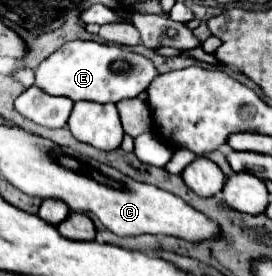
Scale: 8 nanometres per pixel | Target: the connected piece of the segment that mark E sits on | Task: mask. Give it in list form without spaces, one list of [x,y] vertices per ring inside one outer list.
[[[72,40],[38,66],[36,86],[52,96],[66,96],[74,102],[90,100],[98,104],[118,104],[120,100],[130,100],[146,92],[156,76],[158,70],[154,68],[152,60],[136,52],[130,52],[116,44]]]

